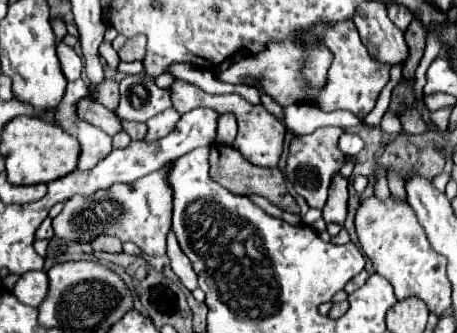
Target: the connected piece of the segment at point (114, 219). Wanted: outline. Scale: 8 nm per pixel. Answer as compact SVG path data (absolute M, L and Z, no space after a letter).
M158 169L134 183L118 183L110 185L110 189L102 189L98 193L92 193L90 197L74 195L70 201L64 201L64 209L60 215L52 219L52 229L58 239L66 241L84 241L90 243L98 235L112 235L118 237L122 243L130 241L136 243L146 255L166 255L166 235L170 229L170 219L172 219L172 189L166 181L166 169Z

